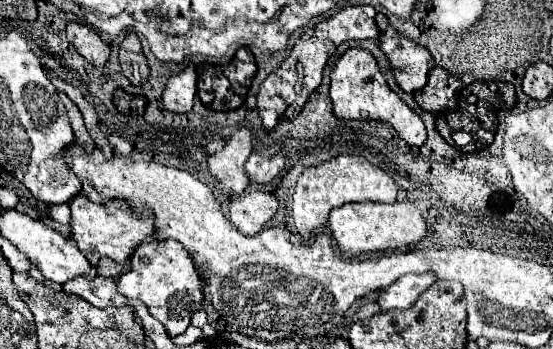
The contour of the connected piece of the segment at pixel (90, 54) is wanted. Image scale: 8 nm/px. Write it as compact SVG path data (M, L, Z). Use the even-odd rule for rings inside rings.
M70 22L66 28L70 44L94 66L104 66L110 56L110 48L102 42L102 38L84 24Z

